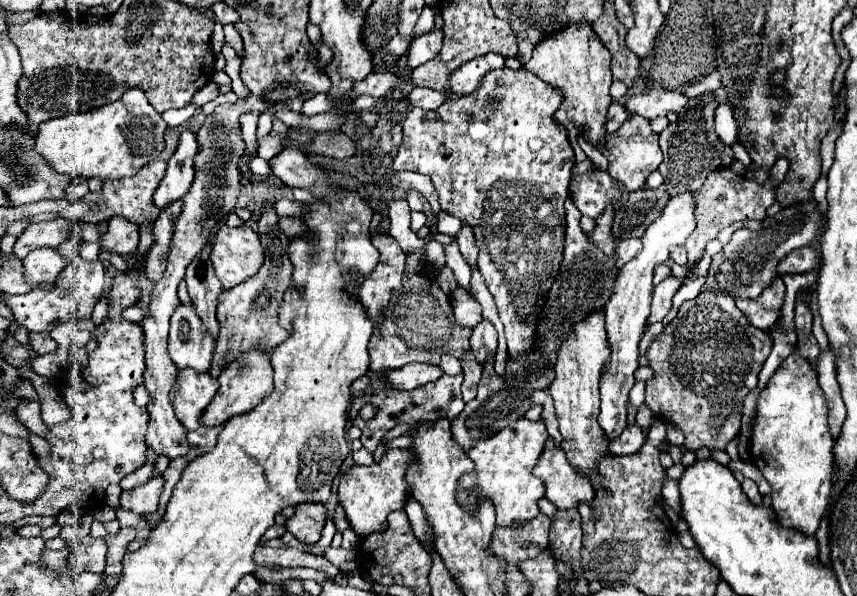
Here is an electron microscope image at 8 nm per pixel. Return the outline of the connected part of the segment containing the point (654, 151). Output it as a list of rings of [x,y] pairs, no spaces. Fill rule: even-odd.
[[[632,115],[630,119],[626,119],[622,123],[622,127],[614,133],[606,135],[606,147],[598,145],[598,149],[608,157],[610,167],[608,173],[622,181],[626,191],[634,191],[646,185],[646,179],[652,171],[658,169],[658,165],[662,163],[662,151],[658,147],[658,133],[654,133],[650,129],[650,121],[640,117],[640,115]]]

